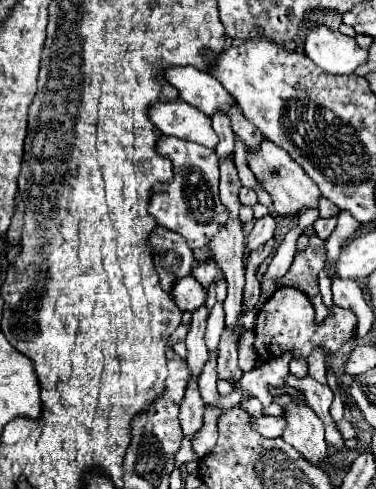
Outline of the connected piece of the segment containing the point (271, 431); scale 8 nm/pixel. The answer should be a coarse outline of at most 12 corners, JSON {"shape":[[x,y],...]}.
{"shape":[[256,417],[252,429],[262,437],[280,437],[282,417]]}

